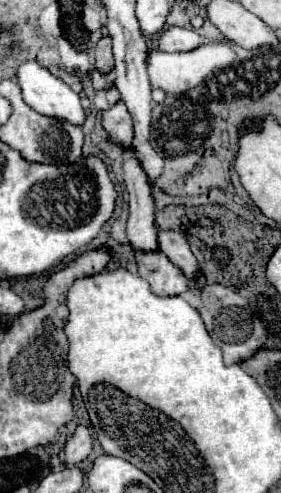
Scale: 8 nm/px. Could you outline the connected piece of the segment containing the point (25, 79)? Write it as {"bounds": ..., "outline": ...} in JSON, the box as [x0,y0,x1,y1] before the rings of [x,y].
{"bounds":[17,62,85,126],"outline":[[[23,62],[17,70],[17,80],[23,90],[25,104],[35,112],[79,126],[85,122],[85,110],[79,94],[37,62]]]}

